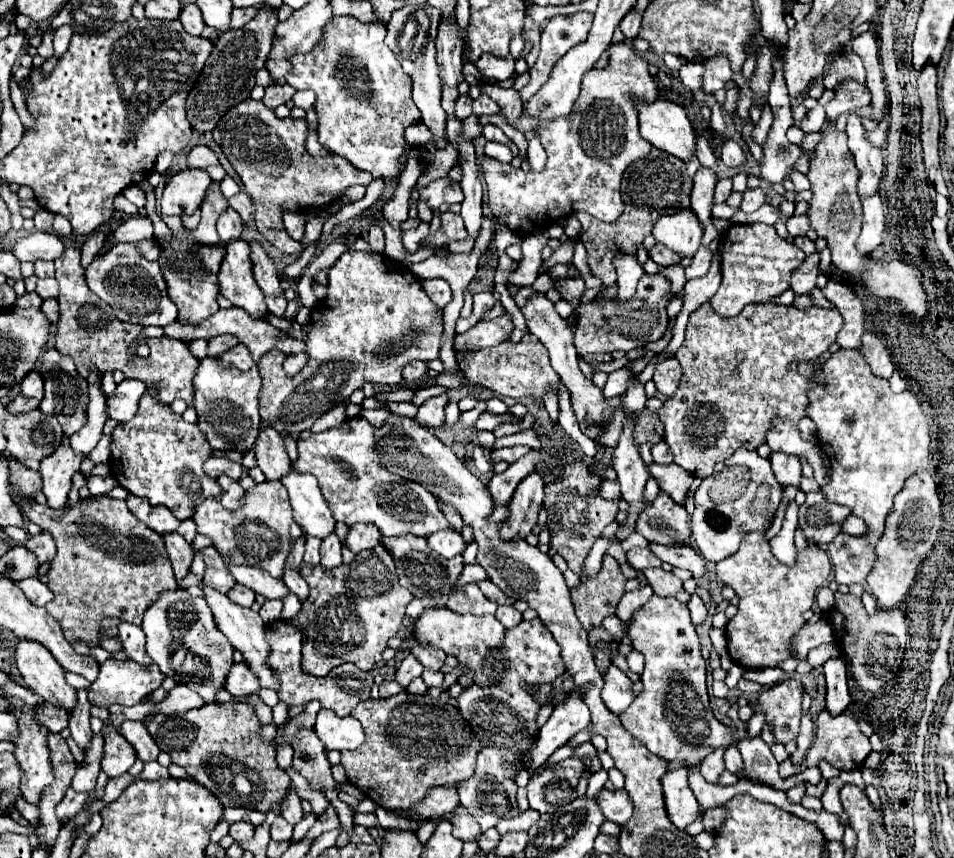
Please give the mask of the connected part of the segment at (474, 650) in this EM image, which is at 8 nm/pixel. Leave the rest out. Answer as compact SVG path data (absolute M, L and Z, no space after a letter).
M446 606L438 608L426 608L414 622L414 640L420 646L436 646L444 650L446 654L452 654L458 658L460 664L466 664L464 672L474 672L476 684L494 684L496 678L490 674L490 656L492 648L500 646L504 636L502 624L492 616L474 616L474 614L454 614Z

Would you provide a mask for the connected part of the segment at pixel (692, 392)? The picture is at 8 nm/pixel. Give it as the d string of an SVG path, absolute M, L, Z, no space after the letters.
M702 304L696 312L692 312L686 328L686 340L676 352L676 358L684 370L678 392L658 410L664 424L664 440L674 454L674 462L692 476L704 480L714 472L718 462L724 462L738 448L756 450L766 444L766 434L772 430L772 420L790 420L798 424L806 416L806 408L810 404L808 392L814 386L824 384L822 364L810 378L798 374L798 364L814 362L828 352L842 326L844 318L838 310L826 310L820 306L800 310L778 304L748 304L738 316L732 318L718 316L710 304Z

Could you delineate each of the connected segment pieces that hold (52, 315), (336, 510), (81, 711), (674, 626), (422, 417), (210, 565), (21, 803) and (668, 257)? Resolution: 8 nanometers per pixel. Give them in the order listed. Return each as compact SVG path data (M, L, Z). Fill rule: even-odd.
M56 298L44 300L44 304L40 306L40 310L42 310L44 316L50 320L50 324L56 324L56 322L58 322L58 300L56 300Z
M346 418L340 426L312 434L306 440L298 440L298 462L294 462L294 468L298 472L310 472L318 478L320 490L328 502L328 508L332 510L334 520L344 522L348 526L364 522L364 524L376 524L382 536L402 536L402 534L416 534L416 536L430 536L436 530L450 528L448 520L444 518L436 498L426 492L420 484L414 484L406 478L394 476L386 472L380 464L378 458L372 452L374 444L374 428L366 418Z
M78 690L78 704L70 716L70 732L76 744L82 748L82 752L88 750L94 732L90 730L90 702L86 698L86 690Z
M652 596L638 612L634 612L628 634L632 638L632 648L646 656L646 682L634 704L620 716L624 728L628 728L630 734L634 734L652 754L668 762L680 760L686 768L698 768L704 756L716 748L730 748L734 744L734 730L716 720L710 708L710 698L706 692L706 662L700 654L700 642L686 604L678 602L676 598Z
M440 394L440 396L434 396L434 398L428 398L420 408L418 408L418 414L416 414L416 420L424 426L430 426L430 428L442 428L444 426L444 406L448 404L448 394Z
M212 546L204 548L202 556L204 556L204 562L206 562L204 583L220 590L220 592L228 592L236 584L236 580L230 576L230 570L226 568L224 560L218 556L218 552Z
M18 798L16 802L18 802L18 810L22 812L22 816L24 816L30 824L38 824L38 820L40 820L40 816L38 816L38 808L34 808L32 804L28 804L24 798Z
M656 244L652 250L650 250L650 258L662 266L668 266L668 264L674 264L674 262L680 262L682 258L674 256L674 252L670 252L668 248L662 248L662 244Z

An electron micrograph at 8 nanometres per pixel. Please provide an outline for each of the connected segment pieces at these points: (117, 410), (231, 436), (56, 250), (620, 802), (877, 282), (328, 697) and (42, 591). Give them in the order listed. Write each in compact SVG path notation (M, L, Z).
M124 380L108 396L108 416L118 422L128 422L138 410L138 400L146 392L146 386L138 380Z
M202 358L198 374L194 376L194 408L198 414L198 428L206 434L214 450L240 450L246 452L252 448L258 430L258 392L262 378L256 368L248 372L236 368L222 368L216 358Z
M28 232L26 236L18 238L14 248L10 250L20 262L34 262L38 258L42 260L54 260L64 252L62 240L52 232Z
M602 788L598 794L598 804L602 804L602 812L606 812L606 820L616 824L626 824L630 814L634 812L634 802L624 788L620 790L606 790Z
M822 126L822 142L816 146L816 158L810 162L808 180L812 184L814 198L810 200L808 218L818 236L824 236L832 250L832 264L854 278L854 282L862 284L870 296L886 302L896 302L902 310L910 312L916 322L924 322L930 312L930 300L918 278L912 264L904 260L876 260L868 254L860 254L854 246L854 238L860 236L862 224L862 204L856 192L858 168L854 164L854 156L846 144L846 132L836 132L834 126Z
M276 620L276 622L266 624L266 642L270 644L268 666L274 672L274 676L278 678L278 684L280 684L278 698L280 698L280 702L284 702L286 706L306 706L310 700L318 700L322 704L322 708L330 708L338 716L348 716L360 700L370 698L370 688L372 688L374 680L368 672L360 670L356 664L338 666L338 668L330 670L328 676L322 676L322 678L306 674L300 668L302 638L304 638L302 628L292 626L286 620Z
M26 578L16 582L18 588L26 594L26 598L34 604L34 606L46 606L52 600L52 592L48 586L44 586L38 578Z

